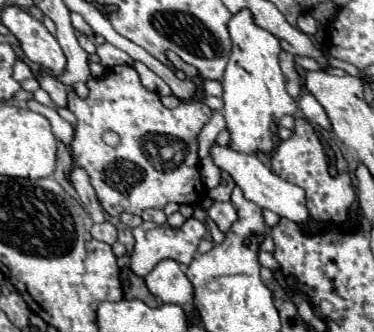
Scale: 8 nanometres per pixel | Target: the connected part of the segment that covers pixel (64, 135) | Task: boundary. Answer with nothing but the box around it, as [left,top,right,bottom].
[26,99,74,147]

